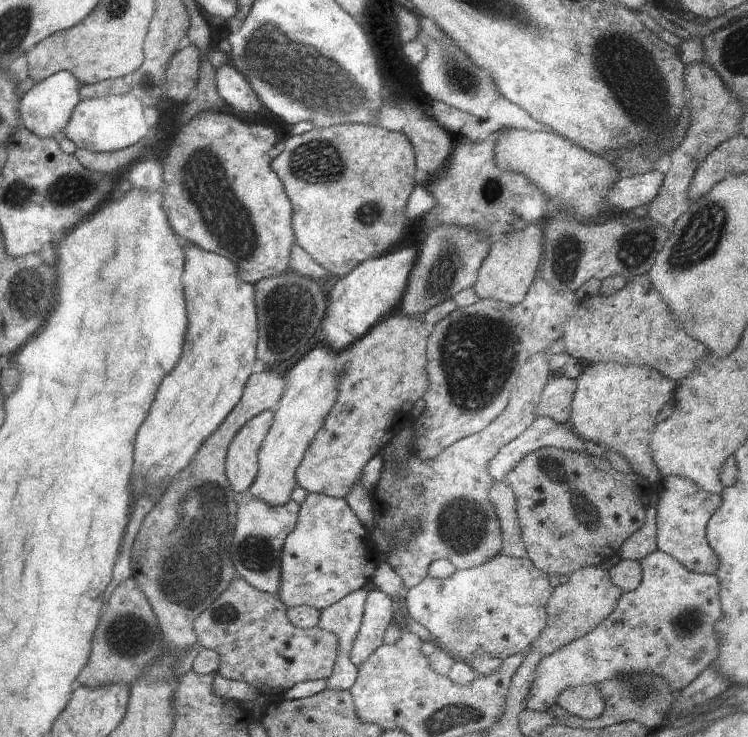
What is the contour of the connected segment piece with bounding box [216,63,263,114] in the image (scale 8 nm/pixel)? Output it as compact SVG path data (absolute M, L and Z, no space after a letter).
M224 63L217 67L216 86L218 94L226 104L230 104L236 112L258 112L263 102L252 90L247 78L238 72L232 64Z

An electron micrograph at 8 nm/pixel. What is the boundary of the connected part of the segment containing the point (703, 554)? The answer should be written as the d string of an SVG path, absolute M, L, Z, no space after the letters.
M670 475L661 478L660 485L656 487L659 492L657 504L657 550L673 556L682 566L690 572L714 575L718 570L719 556L712 550L707 538L705 528L708 519L713 512L722 504L722 497L718 493L709 493L700 488L692 479L686 477Z

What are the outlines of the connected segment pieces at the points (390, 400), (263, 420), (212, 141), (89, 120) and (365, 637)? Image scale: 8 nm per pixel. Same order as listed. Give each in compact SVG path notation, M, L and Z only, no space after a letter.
M392 314L375 324L360 340L338 352L335 373L340 372L339 395L298 465L295 472L298 487L306 492L344 499L357 483L358 477L362 476L366 463L373 456L381 454L404 426L410 425L414 403L424 396L429 386L425 371L425 348L430 331L421 318Z
M267 410L250 419L236 433L227 448L225 475L234 492L241 495L251 487L258 474L258 451L273 421L273 412Z
M204 109L197 115L193 116L186 124L179 128L179 132L174 136L174 139L169 142L171 144L168 149L168 154L163 160L163 182L165 189L163 190L162 206L166 208L170 226L176 230L176 234L180 234L184 240L200 246L202 250L210 250L210 252L222 254L228 260L232 260L238 270L240 270L240 278L246 282L256 284L259 280L268 278L268 276L280 275L281 272L287 271L290 262L290 249L295 242L295 232L293 231L292 218L293 208L288 196L283 189L283 184L278 178L278 175L272 170L271 158L268 156L268 151L278 142L274 129L266 124L250 124L237 118L234 114L223 114L221 112L209 111Z
M130 92L86 97L72 111L68 124L61 130L61 136L72 140L78 149L95 153L119 151L140 142L150 132L144 119L142 103Z
M377 588L367 594L361 625L350 649L350 660L359 669L379 646L386 644L385 634L394 620L391 598Z

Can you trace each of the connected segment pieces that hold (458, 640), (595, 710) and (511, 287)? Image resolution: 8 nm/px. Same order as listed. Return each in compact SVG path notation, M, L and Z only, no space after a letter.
M500 552L480 566L455 570L448 578L437 579L426 574L404 596L410 616L435 639L430 642L445 650L455 660L464 661L464 658L483 655L505 659L528 650L546 628L551 591L549 576L537 569L527 556L519 559Z
M580 685L563 690L557 696L557 704L571 715L592 720L604 712L605 700L597 685Z
M540 222L530 223L526 228L502 233L493 239L489 255L482 262L477 281L472 287L480 299L496 299L500 302L518 304L529 286L538 278L543 260L544 231Z

